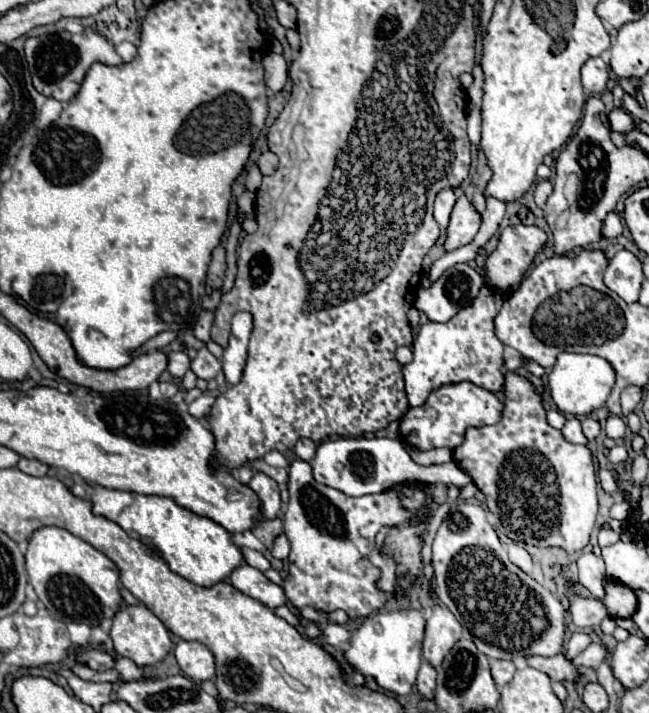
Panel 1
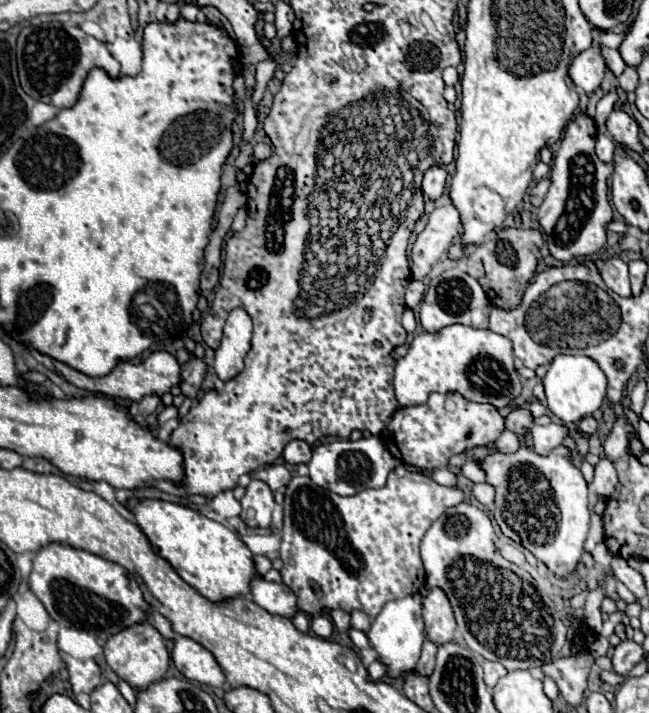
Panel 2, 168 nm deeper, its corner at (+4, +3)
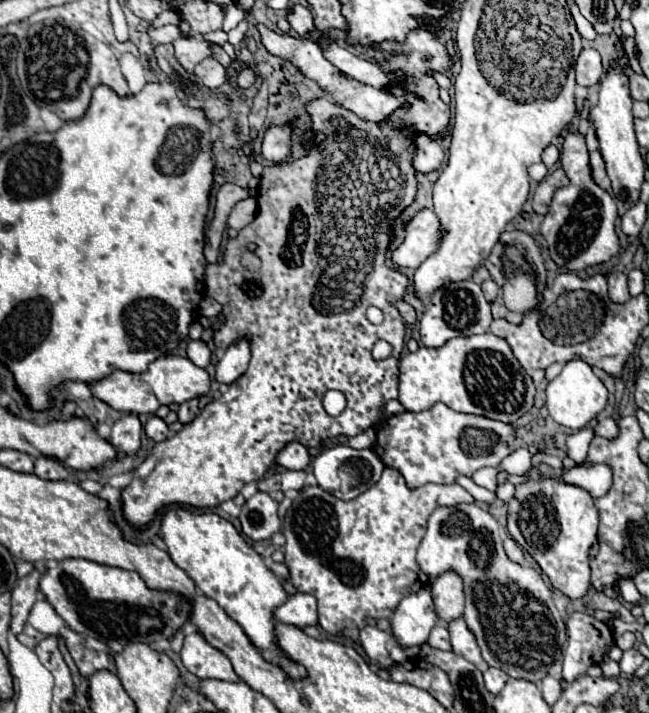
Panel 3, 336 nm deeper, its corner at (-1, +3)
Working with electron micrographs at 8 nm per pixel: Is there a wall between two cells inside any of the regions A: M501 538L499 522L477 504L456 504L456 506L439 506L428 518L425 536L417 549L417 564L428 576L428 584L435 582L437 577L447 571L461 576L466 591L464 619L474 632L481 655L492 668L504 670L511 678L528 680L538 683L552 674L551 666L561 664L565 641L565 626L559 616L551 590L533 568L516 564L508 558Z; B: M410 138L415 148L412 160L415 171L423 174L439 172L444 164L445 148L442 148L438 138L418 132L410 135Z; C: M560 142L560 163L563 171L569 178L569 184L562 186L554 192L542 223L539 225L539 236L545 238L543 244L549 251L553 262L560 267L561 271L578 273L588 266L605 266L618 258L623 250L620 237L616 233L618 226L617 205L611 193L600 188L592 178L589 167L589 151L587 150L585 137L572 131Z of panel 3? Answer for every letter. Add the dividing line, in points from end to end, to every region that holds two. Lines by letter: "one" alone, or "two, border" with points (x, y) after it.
A: one
B: one
C: one

